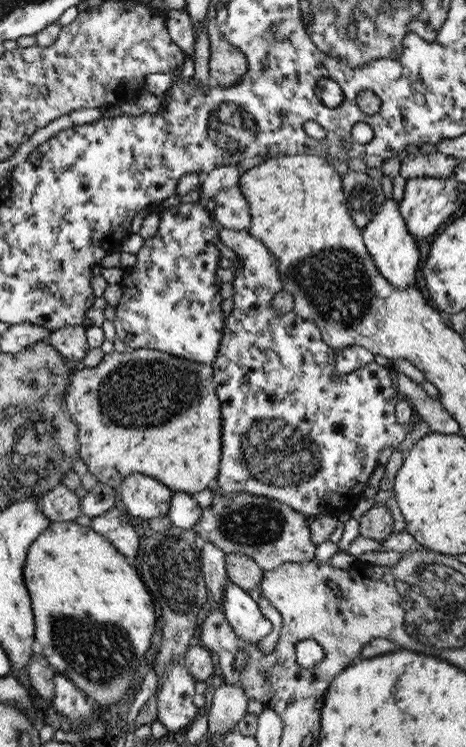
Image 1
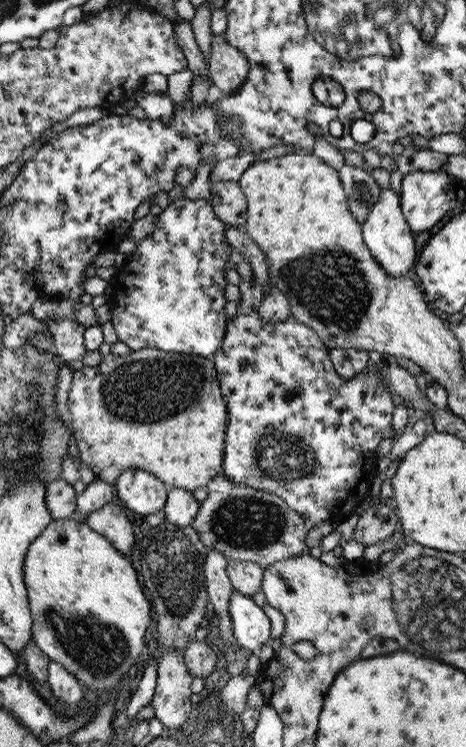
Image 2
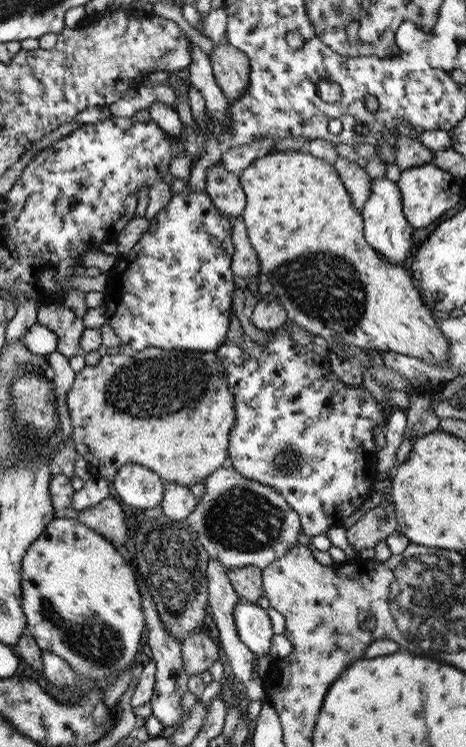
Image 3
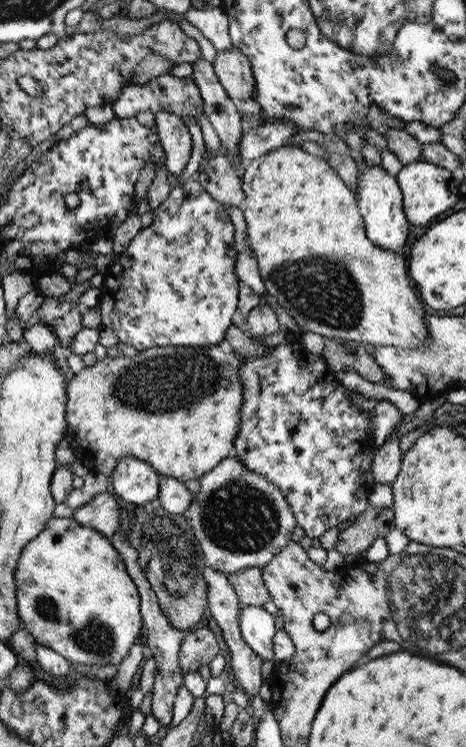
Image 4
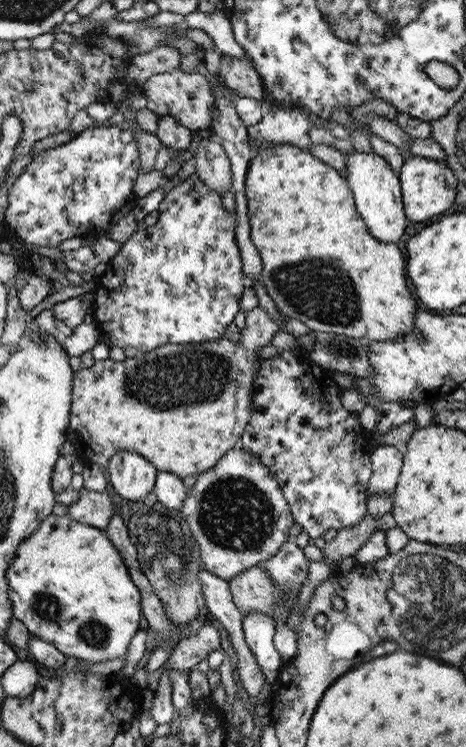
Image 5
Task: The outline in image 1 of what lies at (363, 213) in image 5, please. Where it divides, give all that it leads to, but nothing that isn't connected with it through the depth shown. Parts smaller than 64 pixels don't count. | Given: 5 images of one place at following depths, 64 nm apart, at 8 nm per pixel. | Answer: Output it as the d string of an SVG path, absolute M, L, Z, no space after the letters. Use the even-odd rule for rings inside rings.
M392 197L386 198L382 203L374 217L363 228L362 236L378 271L384 278L388 279L388 283L394 287L394 290L404 289L408 285L415 284L416 271L420 262L420 249L417 245L417 239L408 231L398 204Z

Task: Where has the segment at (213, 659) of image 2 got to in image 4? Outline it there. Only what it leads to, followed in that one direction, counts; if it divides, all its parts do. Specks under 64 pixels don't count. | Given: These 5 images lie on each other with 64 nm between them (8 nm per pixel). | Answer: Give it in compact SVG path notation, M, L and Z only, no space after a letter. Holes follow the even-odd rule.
M204 624L185 635L179 654L179 666L184 674L198 672L220 653L217 636L213 626Z

